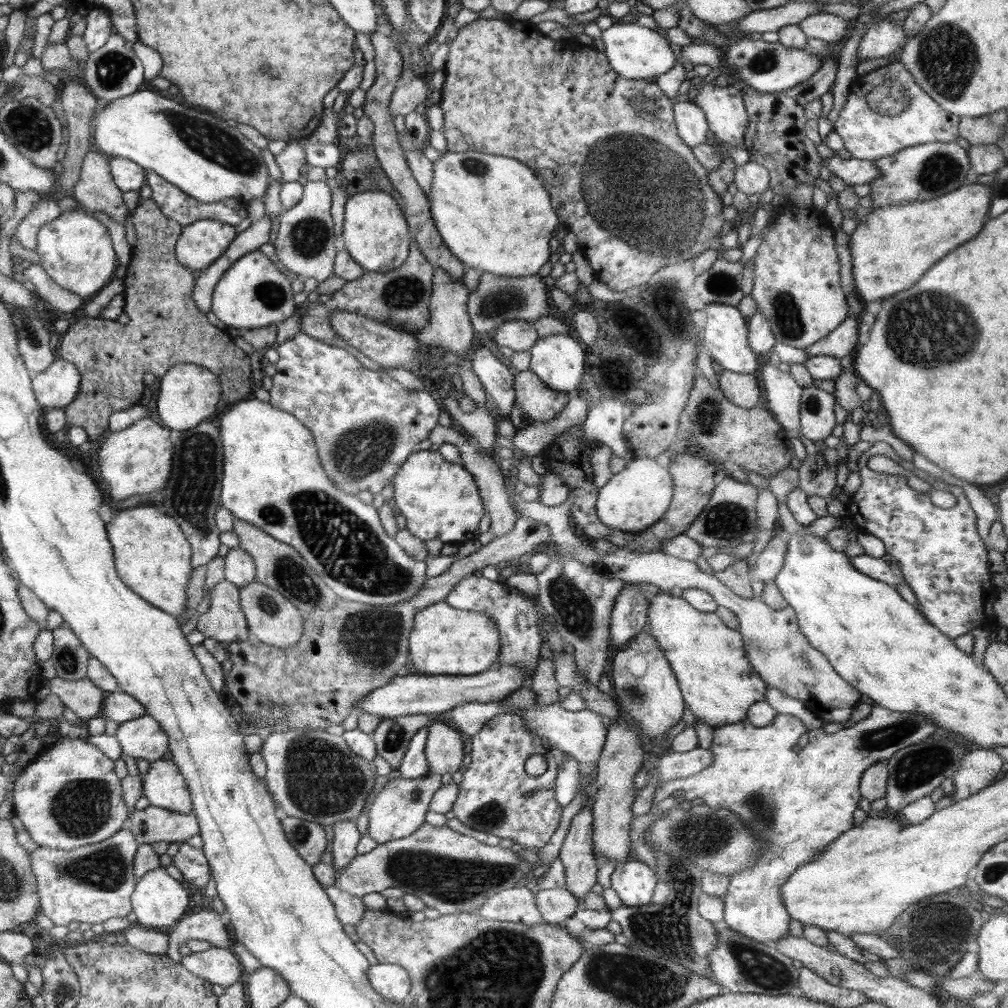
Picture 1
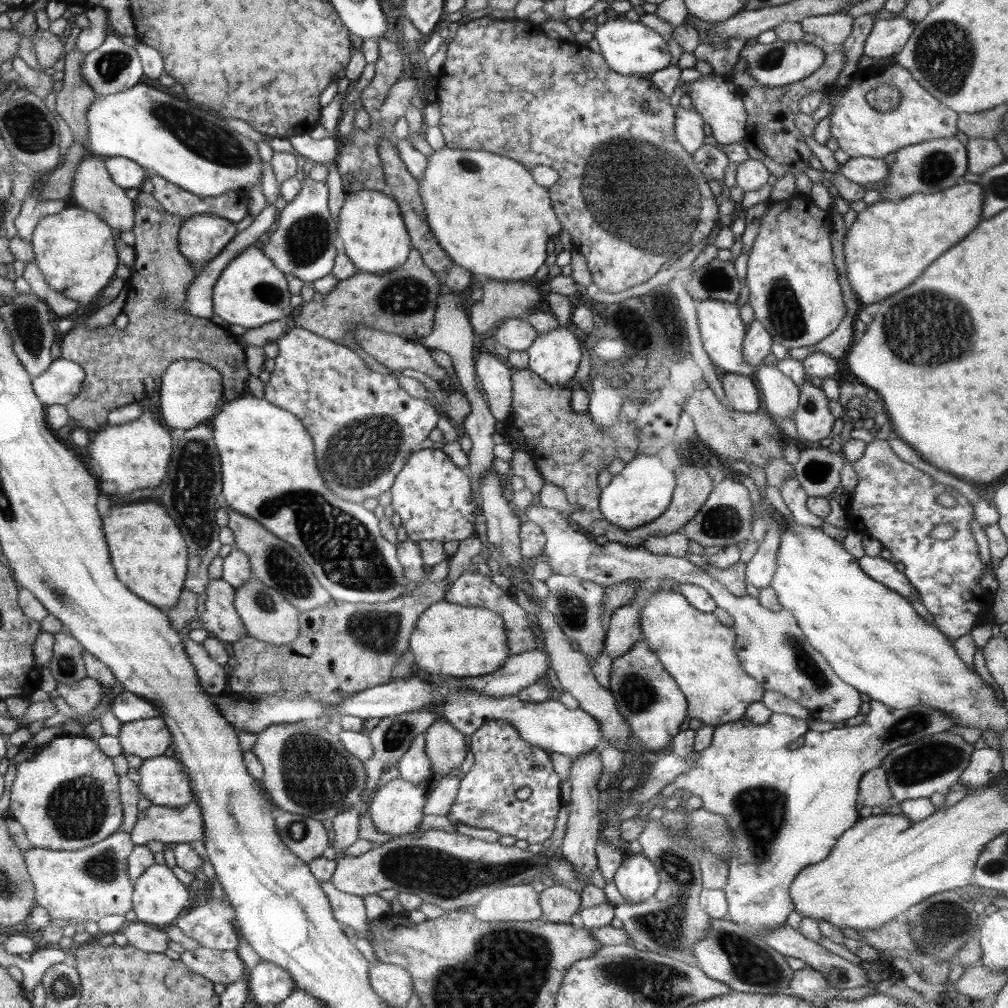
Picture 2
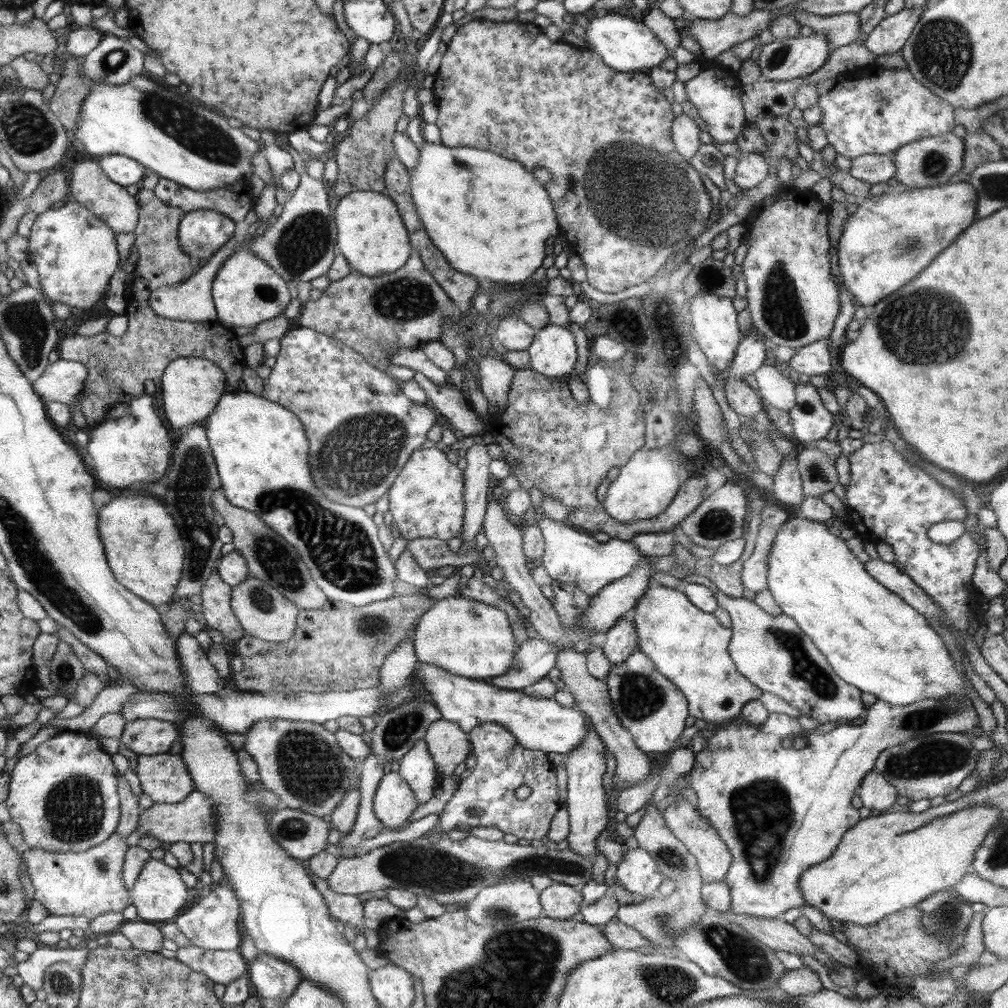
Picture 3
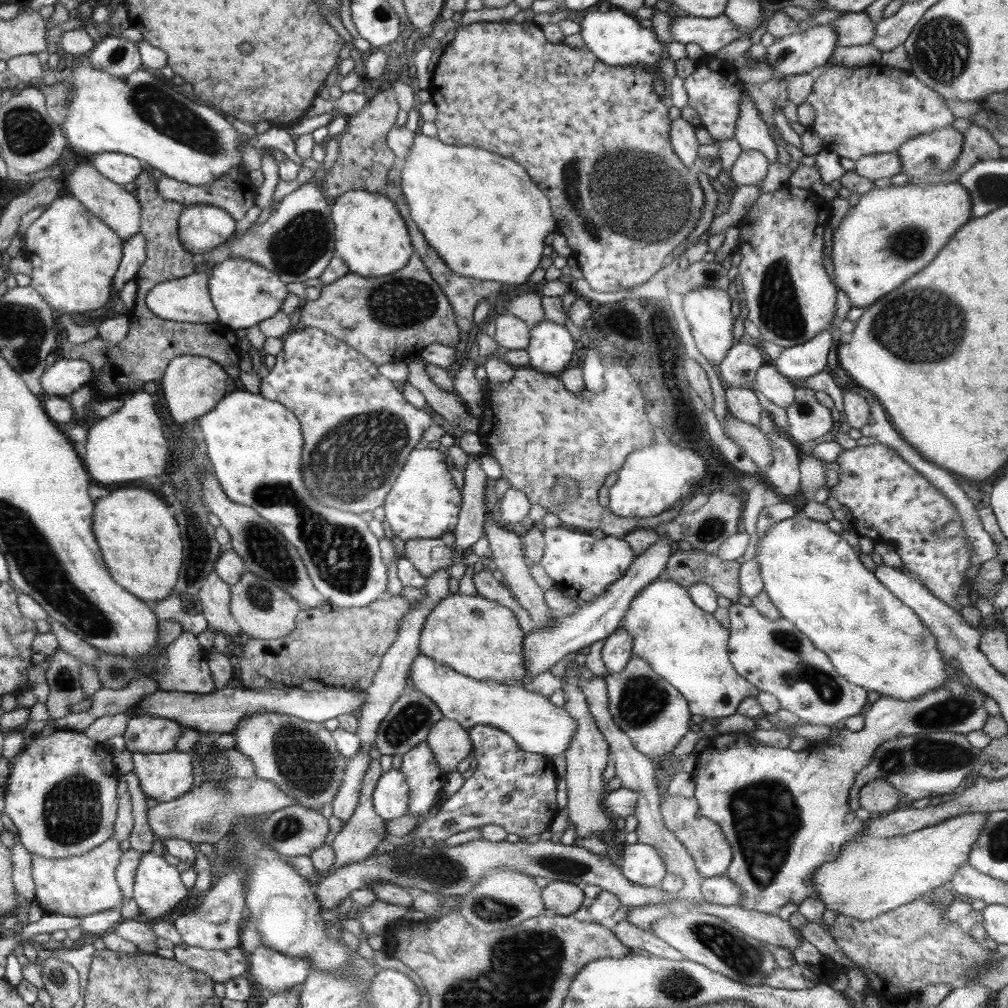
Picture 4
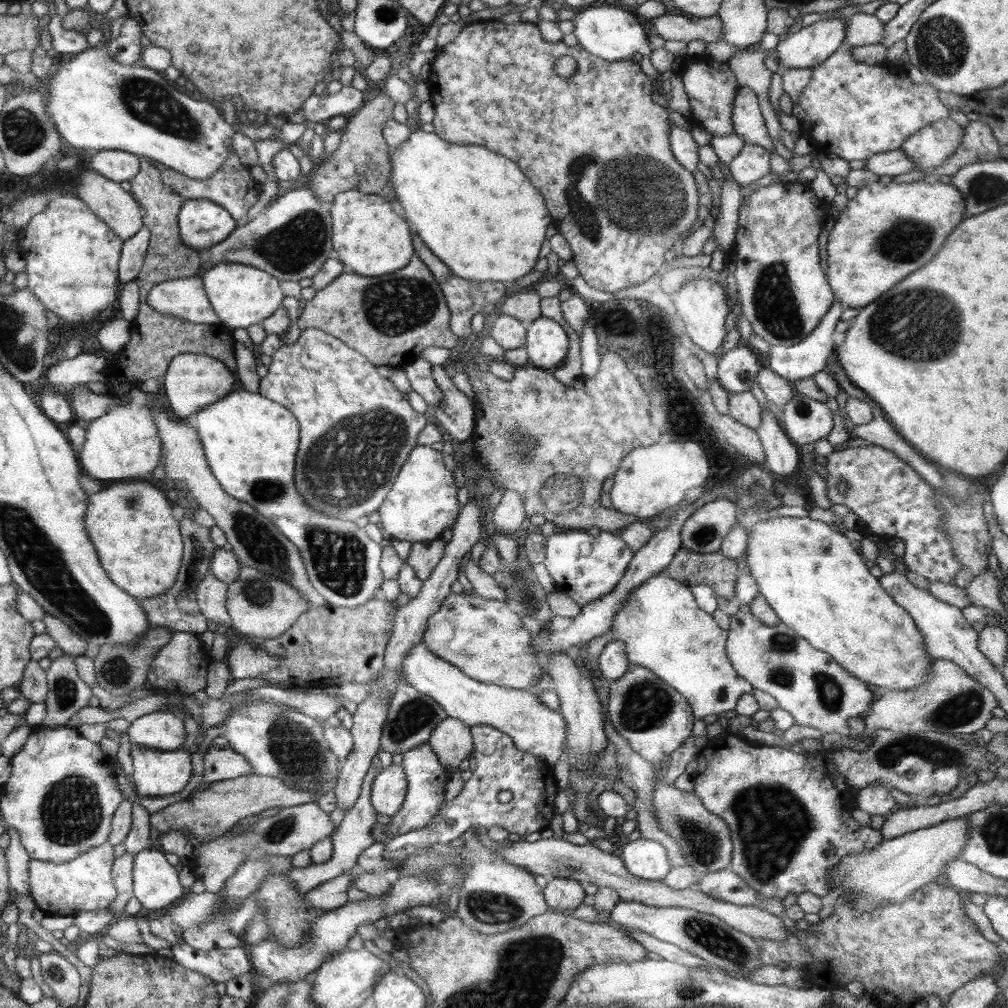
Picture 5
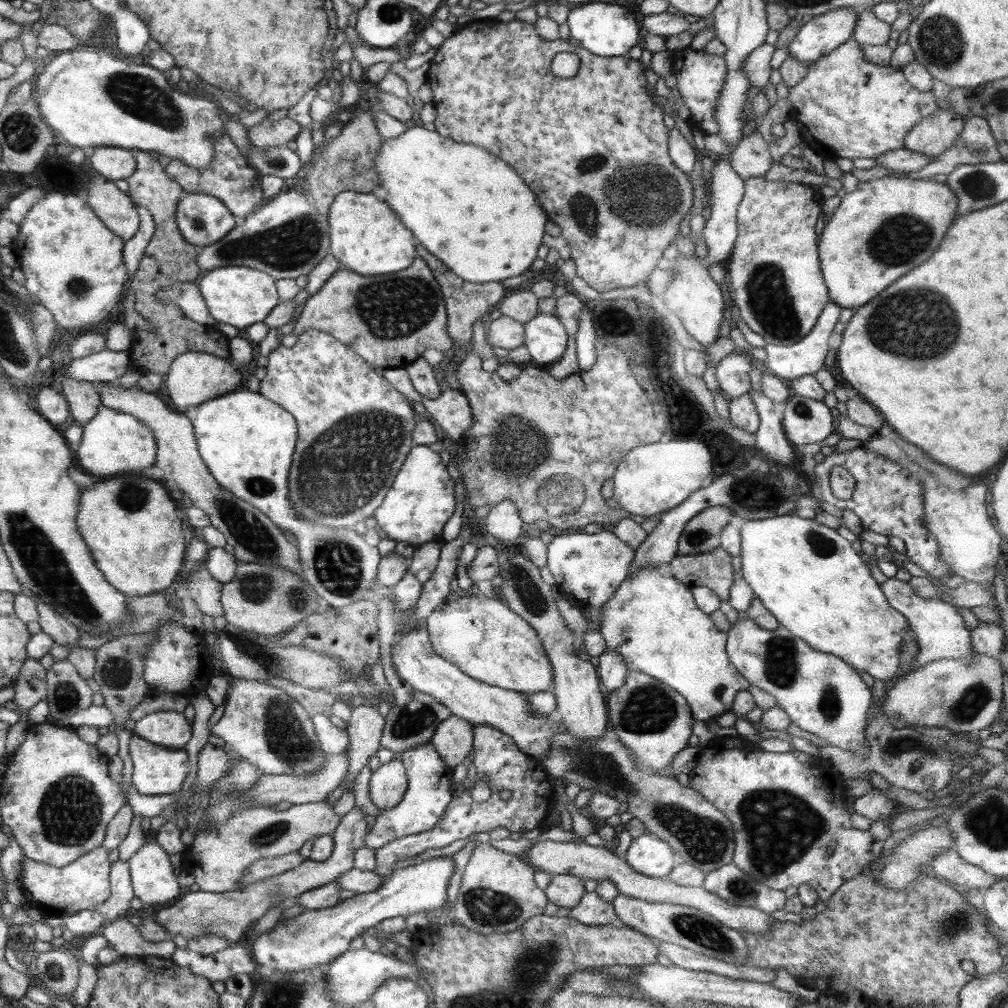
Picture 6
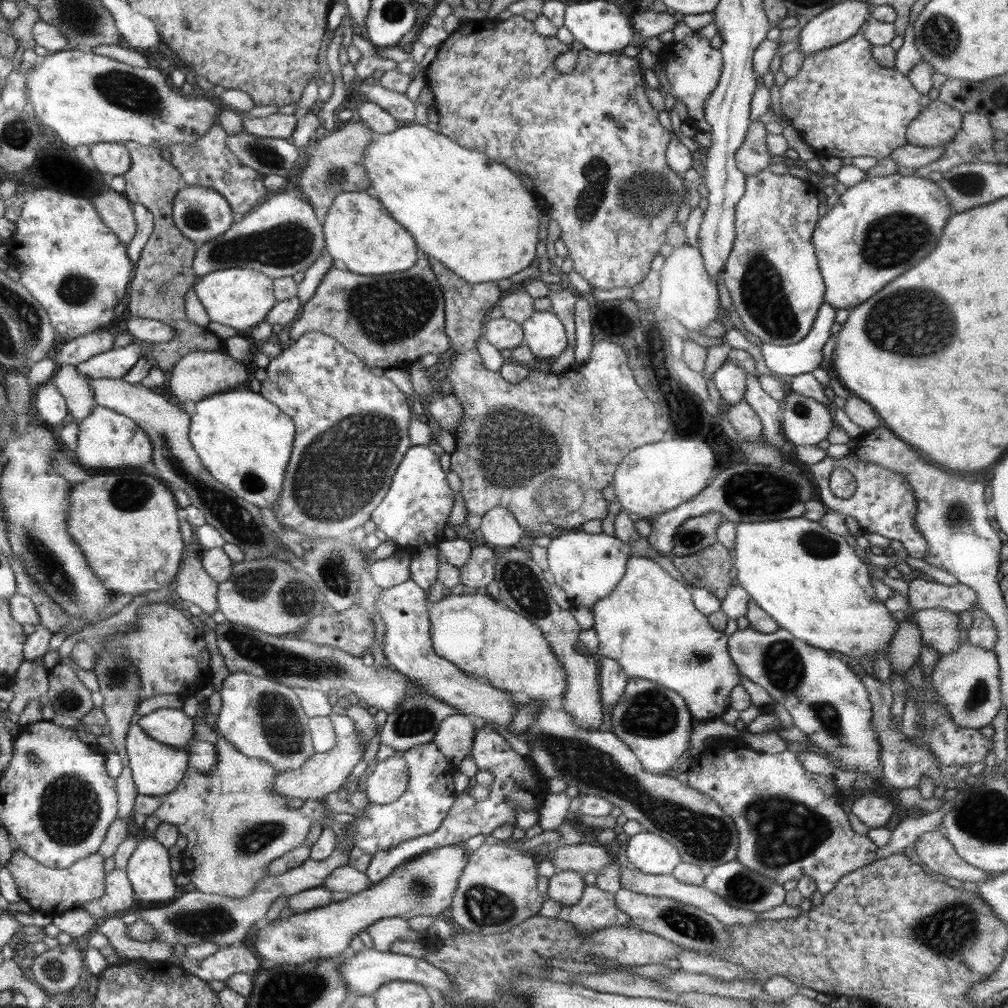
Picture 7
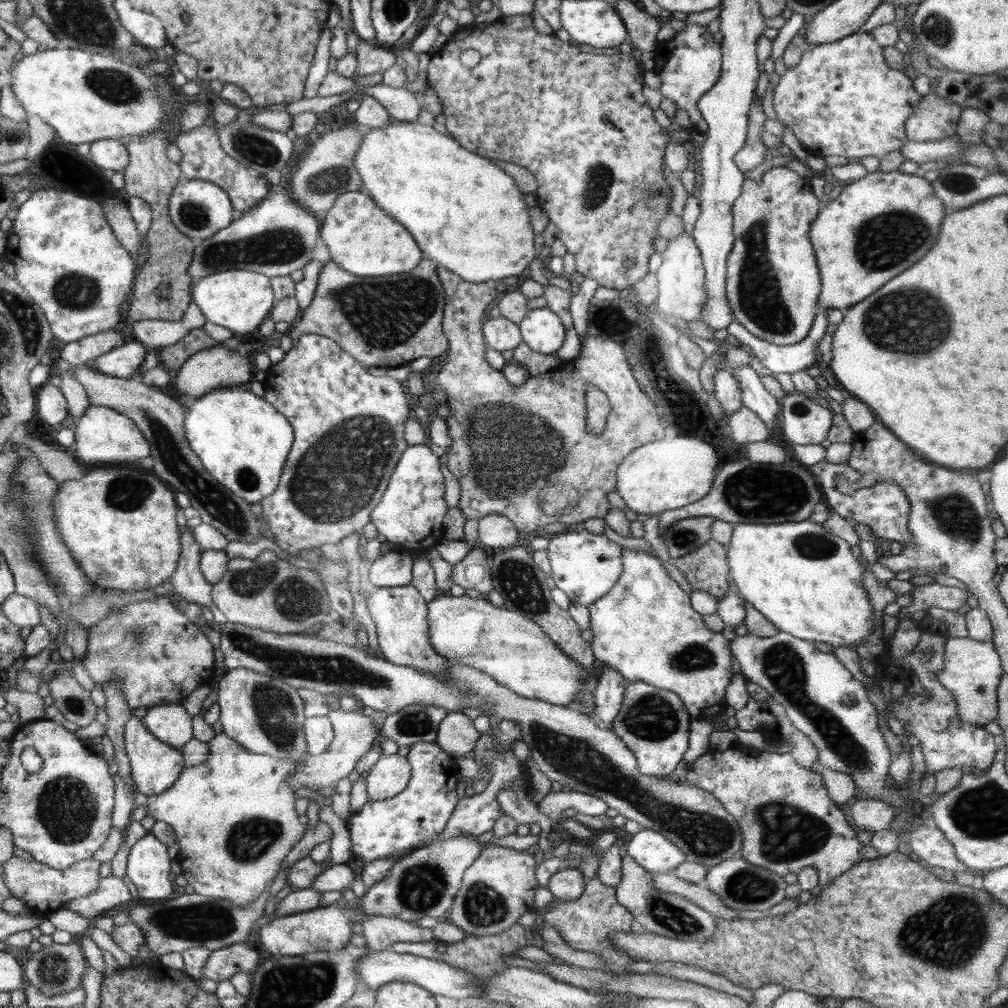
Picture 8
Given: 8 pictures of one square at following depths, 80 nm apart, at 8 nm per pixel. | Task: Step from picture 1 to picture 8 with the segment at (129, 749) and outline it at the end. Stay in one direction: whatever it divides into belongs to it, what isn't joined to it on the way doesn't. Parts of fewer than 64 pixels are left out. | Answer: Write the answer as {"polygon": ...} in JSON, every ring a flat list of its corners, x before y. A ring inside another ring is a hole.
{"polygon":[[158,704,147,709,142,718,144,726,162,742,181,750,194,738,192,735,192,717,182,704]]}

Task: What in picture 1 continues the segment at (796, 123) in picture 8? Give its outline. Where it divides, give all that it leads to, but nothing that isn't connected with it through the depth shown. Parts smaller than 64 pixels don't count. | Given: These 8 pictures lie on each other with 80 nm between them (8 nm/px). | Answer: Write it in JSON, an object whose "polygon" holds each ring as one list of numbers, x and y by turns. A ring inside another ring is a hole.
{"polygon":[[896,60,876,72,858,76,849,88,849,94,846,103,839,112,838,119,833,123,833,132,838,134,844,141,845,149,850,152,852,158,860,160,872,160,882,157,890,157,899,150,909,146,917,146,928,142,952,142,959,137,959,120,956,116,944,110,937,102,925,96,924,90,916,84,910,71],[886,80,898,80,904,84,910,96,910,108,904,110,902,114,895,116,882,116,872,112,868,105,869,92]]}

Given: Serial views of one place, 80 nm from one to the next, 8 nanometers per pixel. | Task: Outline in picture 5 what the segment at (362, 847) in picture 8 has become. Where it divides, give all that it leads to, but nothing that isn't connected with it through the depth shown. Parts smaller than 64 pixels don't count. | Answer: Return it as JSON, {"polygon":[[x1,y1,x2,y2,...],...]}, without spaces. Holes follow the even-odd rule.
{"polygon":[[427,742,403,753,401,765,407,778,407,793,401,809,390,818,390,825,386,827,387,840,406,834,410,830,424,828,432,822,432,818,438,816,444,802,444,785,452,772,440,764,437,754]]}

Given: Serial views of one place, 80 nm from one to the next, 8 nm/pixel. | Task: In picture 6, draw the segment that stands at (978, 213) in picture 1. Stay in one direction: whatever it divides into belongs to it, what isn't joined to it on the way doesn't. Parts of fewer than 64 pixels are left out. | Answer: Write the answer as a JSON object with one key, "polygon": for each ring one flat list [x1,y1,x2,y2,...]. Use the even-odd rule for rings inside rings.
{"polygon":[[890,174,890,176,858,183,856,190,846,193,844,198,841,199,838,209,834,212,834,215,830,217,829,221,826,221,822,235,820,235,820,239,817,239,820,268,822,269,824,282,829,290,830,301,835,302,838,306,841,306,841,308,851,308,855,310,857,307,870,302,876,294,880,294,886,286,890,286,892,282,896,282,900,276,904,276,904,274,910,272,912,268,916,268,916,266,920,266,922,262,926,262,926,260,934,254,934,250,940,246,944,234,946,234,947,230,952,226,953,220,957,217,957,206,957,196,950,190,950,187,946,183,938,183,935,180,906,177,897,178]]}

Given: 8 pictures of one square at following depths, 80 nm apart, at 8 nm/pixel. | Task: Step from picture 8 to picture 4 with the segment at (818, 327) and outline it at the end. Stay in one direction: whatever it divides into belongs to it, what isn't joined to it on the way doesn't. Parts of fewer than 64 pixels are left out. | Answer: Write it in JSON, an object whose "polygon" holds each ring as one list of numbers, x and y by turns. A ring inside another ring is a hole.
{"polygon":[[833,318,820,334,803,344,782,348,778,359,772,362,772,365,790,381,805,379,825,371,828,354,834,343,832,322]]}

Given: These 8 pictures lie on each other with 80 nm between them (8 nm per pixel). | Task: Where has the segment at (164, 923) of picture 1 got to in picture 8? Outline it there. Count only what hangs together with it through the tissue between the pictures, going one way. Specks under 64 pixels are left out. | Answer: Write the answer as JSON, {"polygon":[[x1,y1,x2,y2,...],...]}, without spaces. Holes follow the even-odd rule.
{"polygon":[[147,833,130,848,127,859,127,876,130,882,138,889,138,895,142,899,161,900,170,897,177,889,173,882,170,882,171,859,168,854,168,846,164,845,154,835]]}

